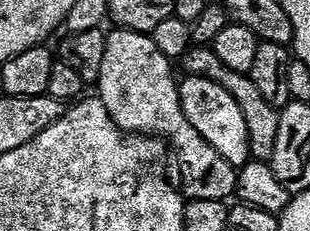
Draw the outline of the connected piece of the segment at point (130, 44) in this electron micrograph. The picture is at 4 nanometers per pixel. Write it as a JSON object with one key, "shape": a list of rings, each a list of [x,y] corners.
{"shape":[[[112,29],[107,32],[108,40],[106,41],[106,58],[102,61],[102,73],[100,74],[100,81],[98,84],[98,97],[106,105],[106,109],[110,113],[110,117],[120,127],[121,131],[131,133],[134,135],[150,135],[158,139],[164,140],[169,148],[174,152],[174,159],[180,162],[180,183],[183,194],[188,199],[201,199],[202,201],[218,201],[223,199],[225,201],[231,200],[236,195],[236,177],[238,174],[237,168],[230,165],[230,161],[226,161],[226,157],[222,157],[222,153],[218,153],[218,149],[214,149],[214,145],[210,145],[202,137],[202,133],[198,133],[198,129],[194,129],[194,125],[190,125],[190,121],[186,117],[186,113],[180,104],[180,89],[178,86],[178,79],[172,76],[172,67],[174,67],[173,60],[167,59],[158,49],[152,35],[143,35],[137,31],[125,31],[123,29]]]}

